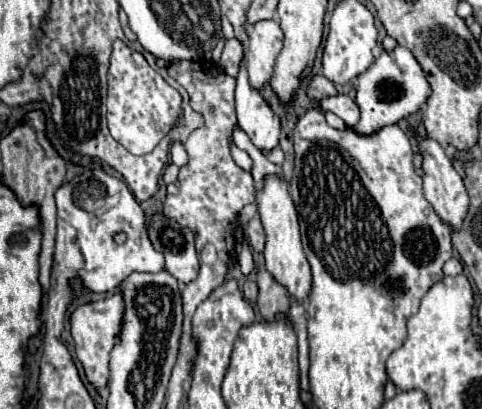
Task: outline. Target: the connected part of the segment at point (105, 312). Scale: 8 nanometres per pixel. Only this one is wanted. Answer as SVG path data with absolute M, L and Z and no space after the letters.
M111 294L105 298L99 298L95 302L77 306L69 318L71 322L71 336L75 340L75 352L79 362L83 364L85 376L87 380L99 390L105 388L109 384L109 352L113 350L113 344L117 342L117 334L121 328L121 320L123 320L123 296Z

